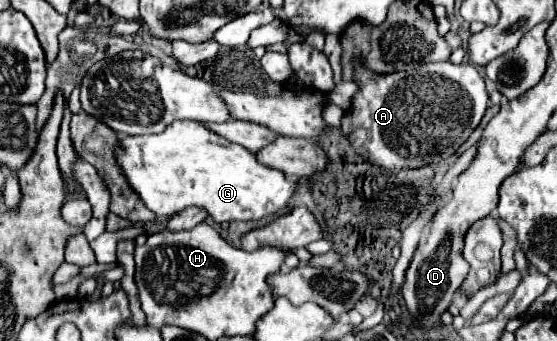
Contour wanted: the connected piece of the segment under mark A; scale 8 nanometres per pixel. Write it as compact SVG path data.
M359 63L355 65L355 81L361 85L361 89L353 97L349 113L345 113L343 117L341 131L351 137L351 145L361 151L365 159L379 165L389 175L397 175L401 169L429 165L433 159L451 157L475 131L489 105L485 79L471 63L425 63L419 69L395 71L389 75L377 75Z

